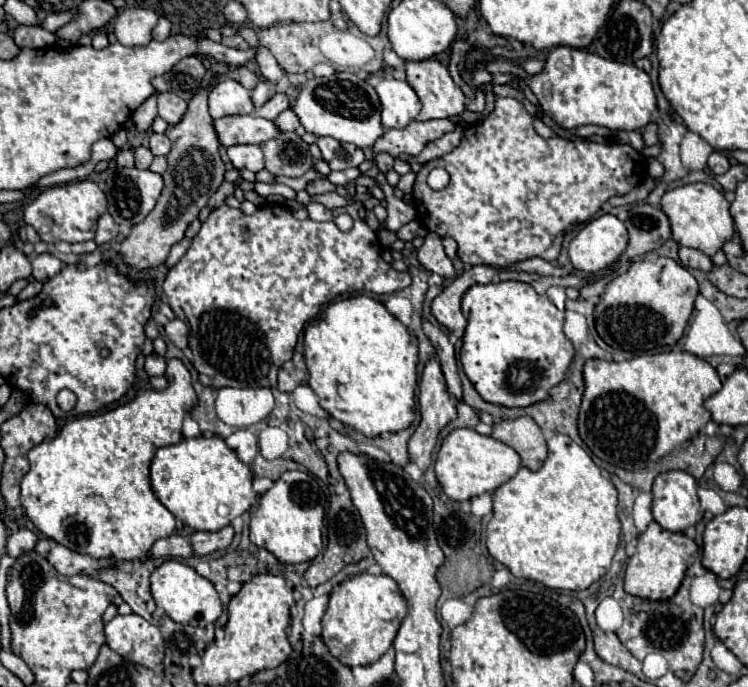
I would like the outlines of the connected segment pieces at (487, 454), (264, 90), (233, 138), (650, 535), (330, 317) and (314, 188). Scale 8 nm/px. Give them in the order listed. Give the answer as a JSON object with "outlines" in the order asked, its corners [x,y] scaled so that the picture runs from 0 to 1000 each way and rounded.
{"outlines":[[[[607,624],[591,642],[580,686],[594,718],[599,718],[604,729],[626,729],[636,721],[666,712],[674,700],[693,689],[695,674],[695,662],[682,648],[655,633],[642,633],[636,624]]],[[[348,115],[345,124],[337,130],[337,147],[340,147],[340,156],[348,159],[348,153],[353,153],[361,141],[369,138],[369,124],[361,121],[361,118],[353,118]]],[[[316,167],[316,170],[289,173],[286,188],[299,214],[318,211],[318,208],[350,211],[353,205],[369,202],[374,197],[374,188],[369,185],[366,176],[340,170],[340,167]]],[[[872,758],[866,770],[856,776],[850,805],[840,817],[837,837],[834,837],[837,863],[858,869],[858,872],[872,872],[872,875],[898,872],[906,854],[912,852],[917,828],[928,817],[930,802],[933,802],[933,793],[922,782],[917,782],[914,776],[896,776],[885,770],[877,758]]],[[[476,429],[455,438],[444,438],[422,467],[406,482],[406,509],[414,552],[412,560],[425,575],[430,595],[473,622],[489,636],[505,636],[516,627],[537,627],[553,613],[553,566],[556,566],[556,531],[559,531],[559,496],[548,482],[508,441],[492,429]]],[[[422,261],[422,263],[414,263],[409,269],[409,278],[414,284],[428,284],[428,281],[439,281],[439,278],[449,278],[449,272],[439,263],[439,261]]]]}

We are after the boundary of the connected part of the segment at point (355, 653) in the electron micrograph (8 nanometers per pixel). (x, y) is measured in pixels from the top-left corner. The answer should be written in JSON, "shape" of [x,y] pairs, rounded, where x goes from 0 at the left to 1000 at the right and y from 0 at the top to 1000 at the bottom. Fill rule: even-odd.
{"shape":[[[481,834],[465,846],[457,846],[452,852],[452,857],[441,863],[439,886],[430,898],[430,933],[439,942],[439,948],[455,959],[455,965],[460,965],[465,971],[492,968],[492,965],[505,962],[521,945],[540,898],[543,898],[543,872],[535,863],[529,846],[524,846],[524,840],[519,840],[519,837]]]}

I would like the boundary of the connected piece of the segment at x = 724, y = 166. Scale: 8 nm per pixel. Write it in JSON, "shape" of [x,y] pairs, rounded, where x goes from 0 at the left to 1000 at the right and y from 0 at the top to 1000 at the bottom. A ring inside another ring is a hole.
{"shape":[[[952,223],[949,229],[947,229],[947,243],[949,243],[949,249],[955,252],[955,255],[963,255],[963,252],[971,252],[973,246],[976,246],[976,237],[973,237],[973,229],[968,229],[965,223]]]}

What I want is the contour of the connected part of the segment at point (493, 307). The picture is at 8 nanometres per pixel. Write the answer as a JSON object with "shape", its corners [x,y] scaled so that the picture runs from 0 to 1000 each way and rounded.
{"shape":[[[666,409],[652,415],[631,415],[618,432],[618,456],[626,464],[626,476],[618,491],[615,525],[642,578],[652,587],[674,592],[701,592],[733,581],[733,569],[754,552],[767,520],[767,502],[751,482],[755,451],[754,456],[746,453],[730,429],[719,429],[706,412]]]}

